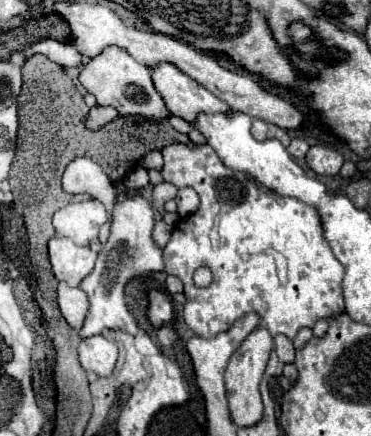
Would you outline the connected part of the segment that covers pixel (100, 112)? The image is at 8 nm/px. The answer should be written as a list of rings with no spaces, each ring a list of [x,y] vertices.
[[[90,107],[90,113],[88,113],[88,121],[86,121],[86,127],[96,131],[100,127],[104,127],[106,123],[114,121],[118,117],[118,113],[112,109],[112,107]]]

